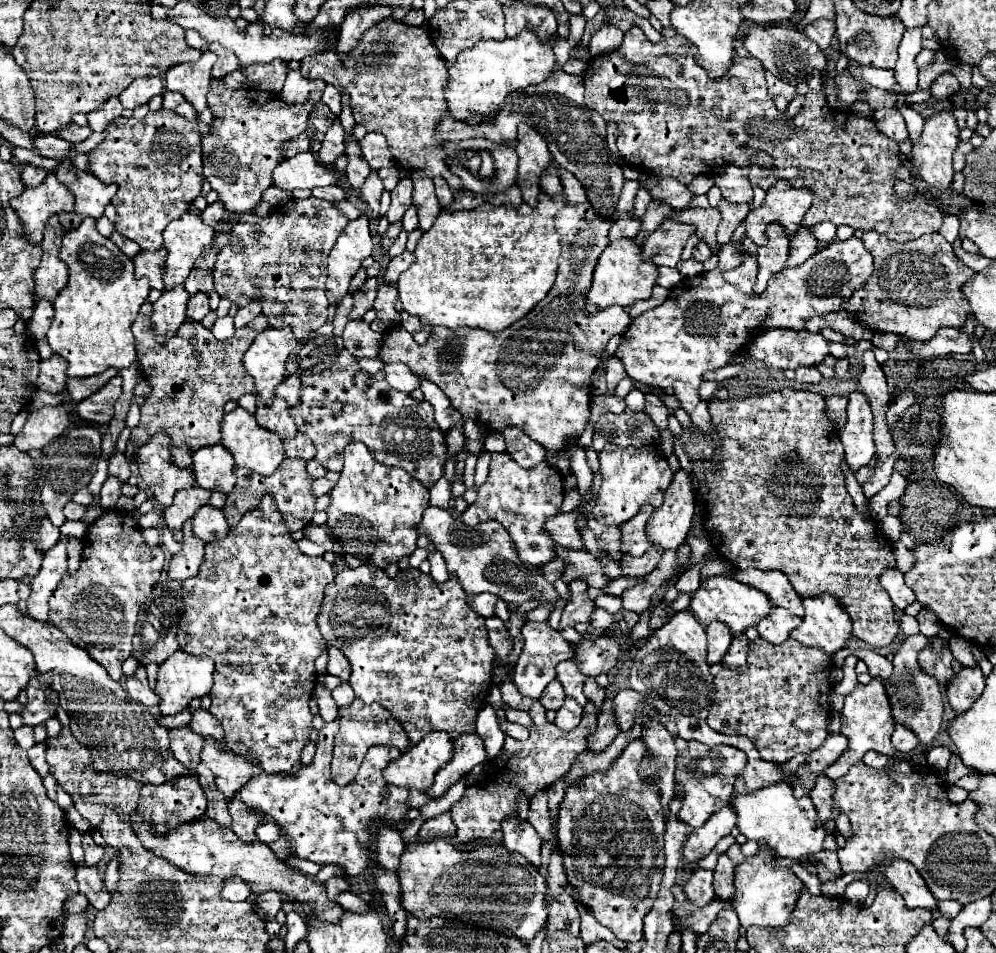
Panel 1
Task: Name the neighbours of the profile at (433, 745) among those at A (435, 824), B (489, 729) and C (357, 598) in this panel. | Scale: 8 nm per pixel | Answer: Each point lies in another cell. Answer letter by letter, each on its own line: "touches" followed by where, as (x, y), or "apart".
A: apart
B: apart
C: touches (431, 732)

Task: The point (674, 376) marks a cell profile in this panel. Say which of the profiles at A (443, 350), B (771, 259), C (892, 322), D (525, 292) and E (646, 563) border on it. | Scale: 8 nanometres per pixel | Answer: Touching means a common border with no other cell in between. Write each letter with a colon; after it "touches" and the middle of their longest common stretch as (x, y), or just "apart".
A: touches (627, 328)
B: touches (767, 282)
C: touches (867, 278)
D: apart
E: apart

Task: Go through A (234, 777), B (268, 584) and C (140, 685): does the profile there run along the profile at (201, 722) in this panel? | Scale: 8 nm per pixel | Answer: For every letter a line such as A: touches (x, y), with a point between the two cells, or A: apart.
A: touches (214, 739)
B: touches (220, 724)
C: apart

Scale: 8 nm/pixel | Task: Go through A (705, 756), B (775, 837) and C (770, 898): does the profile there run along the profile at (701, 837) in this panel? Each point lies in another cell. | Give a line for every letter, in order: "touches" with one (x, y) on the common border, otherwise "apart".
A: touches (709, 817)
B: touches (734, 812)
C: apart

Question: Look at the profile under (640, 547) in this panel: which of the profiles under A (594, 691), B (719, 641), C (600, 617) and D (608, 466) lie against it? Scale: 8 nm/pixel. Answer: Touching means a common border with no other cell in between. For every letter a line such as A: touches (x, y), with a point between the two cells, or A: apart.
A: apart
B: apart
C: apart
D: touches (637, 512)

